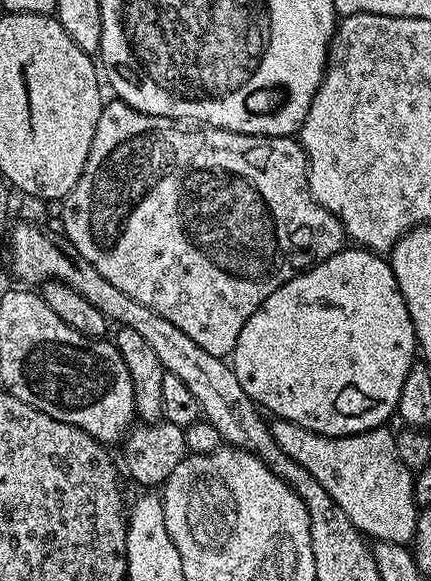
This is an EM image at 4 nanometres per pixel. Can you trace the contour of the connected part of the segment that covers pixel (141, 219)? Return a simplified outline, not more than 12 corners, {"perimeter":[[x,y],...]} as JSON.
{"perimeter":[[106,103],[62,233],[234,355],[345,246],[294,137]]}

